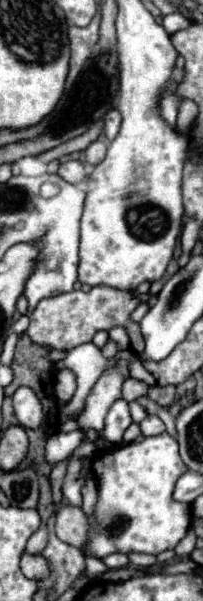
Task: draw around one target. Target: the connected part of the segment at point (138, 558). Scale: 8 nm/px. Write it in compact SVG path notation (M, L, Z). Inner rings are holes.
M130 552L128 554L130 562L138 568L148 568L148 566L154 566L156 564L156 558L150 556L150 554L142 554L142 552Z

